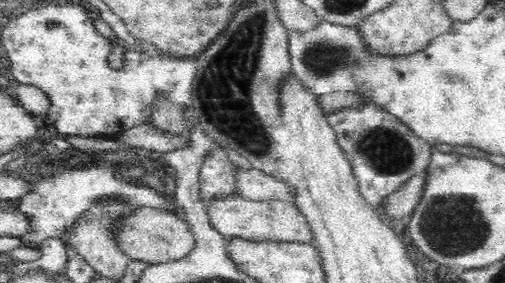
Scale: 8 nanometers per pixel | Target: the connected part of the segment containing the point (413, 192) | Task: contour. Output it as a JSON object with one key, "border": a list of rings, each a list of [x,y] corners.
{"border":[[[427,174],[412,178],[400,188],[400,191],[386,200],[387,219],[391,217],[393,221],[396,221],[404,216],[410,217],[412,215],[412,210],[416,210],[417,204],[426,192],[427,178]]]}

